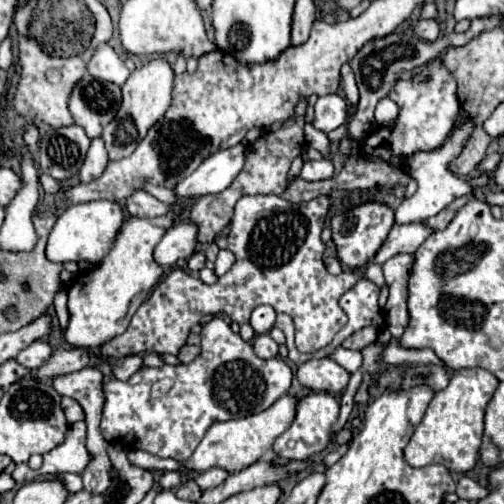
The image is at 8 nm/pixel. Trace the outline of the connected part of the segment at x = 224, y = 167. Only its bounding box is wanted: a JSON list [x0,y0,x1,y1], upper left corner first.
[173,144,245,200]

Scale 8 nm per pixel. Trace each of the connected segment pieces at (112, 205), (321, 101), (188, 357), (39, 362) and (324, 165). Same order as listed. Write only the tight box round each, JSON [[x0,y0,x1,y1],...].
[[47,200,125,262],[313,94,349,132],[177,346,201,364],[15,340,53,370],[301,160,333,180]]

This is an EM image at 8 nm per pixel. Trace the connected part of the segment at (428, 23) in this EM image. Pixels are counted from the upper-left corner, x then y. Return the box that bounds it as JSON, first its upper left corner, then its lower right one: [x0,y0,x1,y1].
[411,20,439,42]

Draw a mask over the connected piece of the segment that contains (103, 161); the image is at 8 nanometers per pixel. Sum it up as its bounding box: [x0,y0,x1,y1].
[79,138,109,184]

